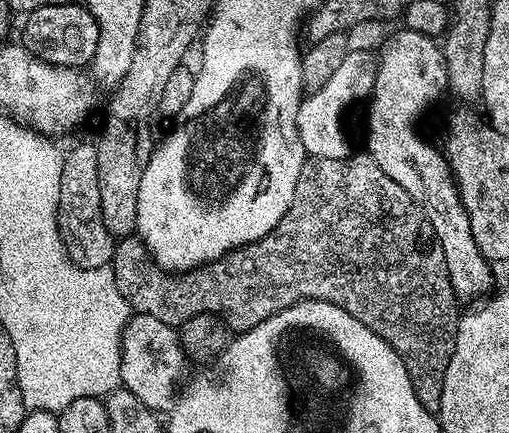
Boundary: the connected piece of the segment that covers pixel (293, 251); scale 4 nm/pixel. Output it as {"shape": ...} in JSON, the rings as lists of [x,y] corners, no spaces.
{"shape":[[[365,151],[351,152],[344,159],[303,160],[300,179],[296,179],[296,191],[292,203],[288,203],[288,211],[284,211],[284,219],[259,241],[249,241],[220,259],[187,269],[185,273],[172,273],[154,262],[141,237],[131,235],[115,244],[112,268],[120,295],[124,295],[134,313],[152,315],[160,323],[175,327],[197,313],[217,313],[231,330],[246,333],[264,323],[264,319],[301,301],[332,303],[360,319],[364,327],[372,327],[404,359],[416,399],[430,413],[437,414],[444,375],[454,350],[460,301],[450,282],[448,263],[444,263],[444,247],[440,247],[421,205],[414,202],[396,179],[388,179]]]}

